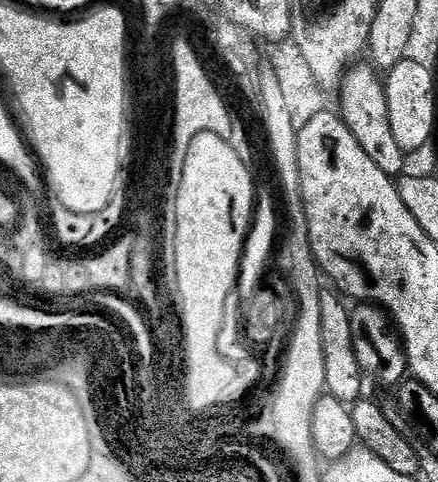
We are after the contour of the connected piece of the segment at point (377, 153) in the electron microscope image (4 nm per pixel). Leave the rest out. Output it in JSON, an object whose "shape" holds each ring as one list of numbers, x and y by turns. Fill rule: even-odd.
{"shape":[[352,66,337,88,340,107,338,110,341,112,342,121,351,130,353,137,357,137,357,145,365,149,366,155,372,159,373,165,377,165,377,169,392,177,402,176,405,153,401,145,397,145,393,138,393,129,389,125,389,101,384,80,374,67,359,66]]}

